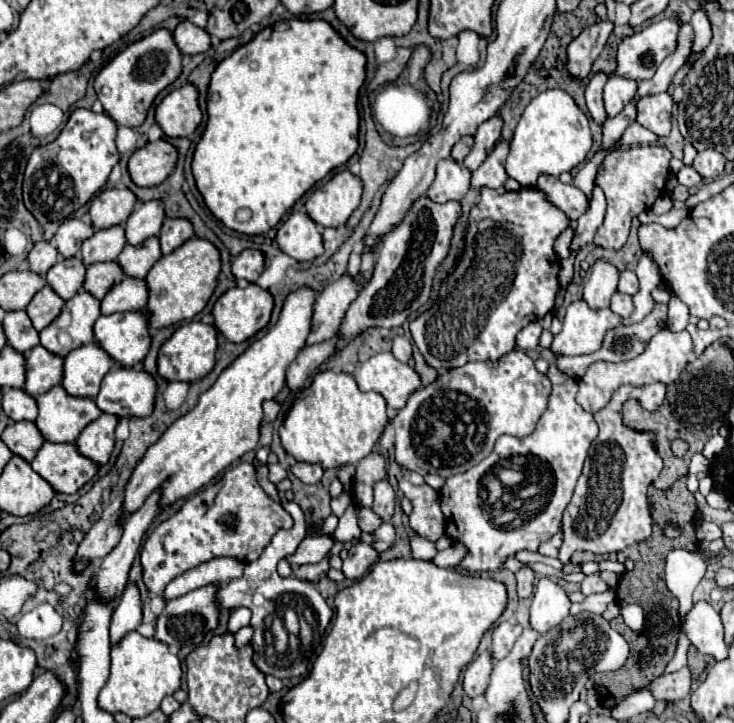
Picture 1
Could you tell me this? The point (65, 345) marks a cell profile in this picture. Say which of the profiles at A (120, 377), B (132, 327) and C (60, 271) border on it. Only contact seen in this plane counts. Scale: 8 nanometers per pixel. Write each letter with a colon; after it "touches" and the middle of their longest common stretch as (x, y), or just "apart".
A: apart
B: touches (93, 326)
C: touches (74, 295)

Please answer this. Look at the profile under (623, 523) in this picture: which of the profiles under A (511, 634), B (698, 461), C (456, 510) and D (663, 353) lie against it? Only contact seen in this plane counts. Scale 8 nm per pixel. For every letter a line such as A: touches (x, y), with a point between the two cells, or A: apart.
A: apart
B: apart
C: touches (581, 470)
D: touches (632, 386)

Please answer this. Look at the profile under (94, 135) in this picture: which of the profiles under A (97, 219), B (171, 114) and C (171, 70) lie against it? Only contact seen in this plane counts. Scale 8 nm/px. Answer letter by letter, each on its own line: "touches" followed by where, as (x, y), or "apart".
A: touches (97, 192)
B: apart
C: touches (111, 118)

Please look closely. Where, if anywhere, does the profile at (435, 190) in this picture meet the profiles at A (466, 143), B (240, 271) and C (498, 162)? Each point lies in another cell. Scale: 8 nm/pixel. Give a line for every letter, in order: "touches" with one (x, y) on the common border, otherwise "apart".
A: touches (455, 160)
B: apart
C: touches (470, 179)

